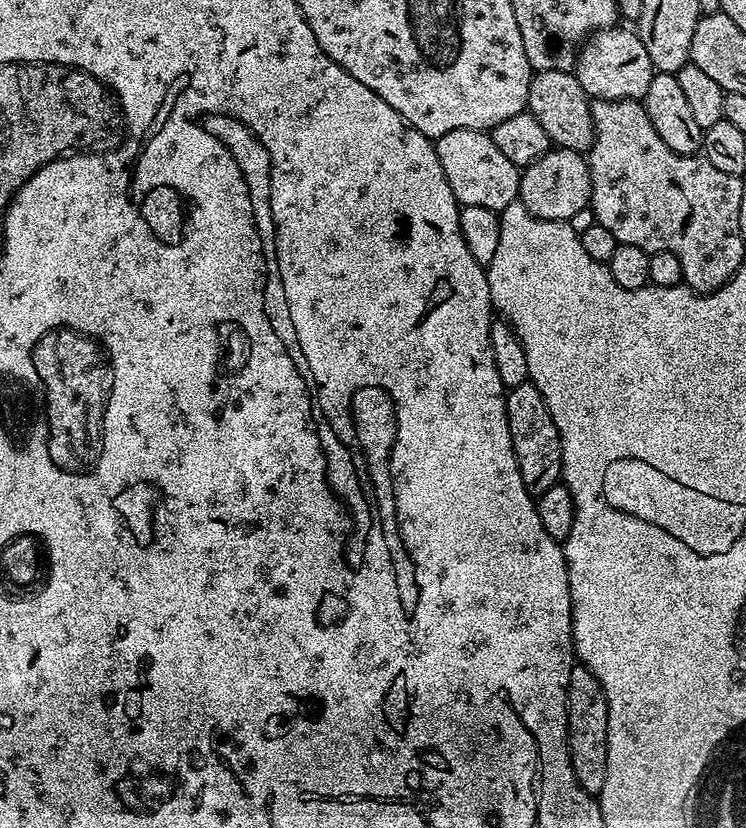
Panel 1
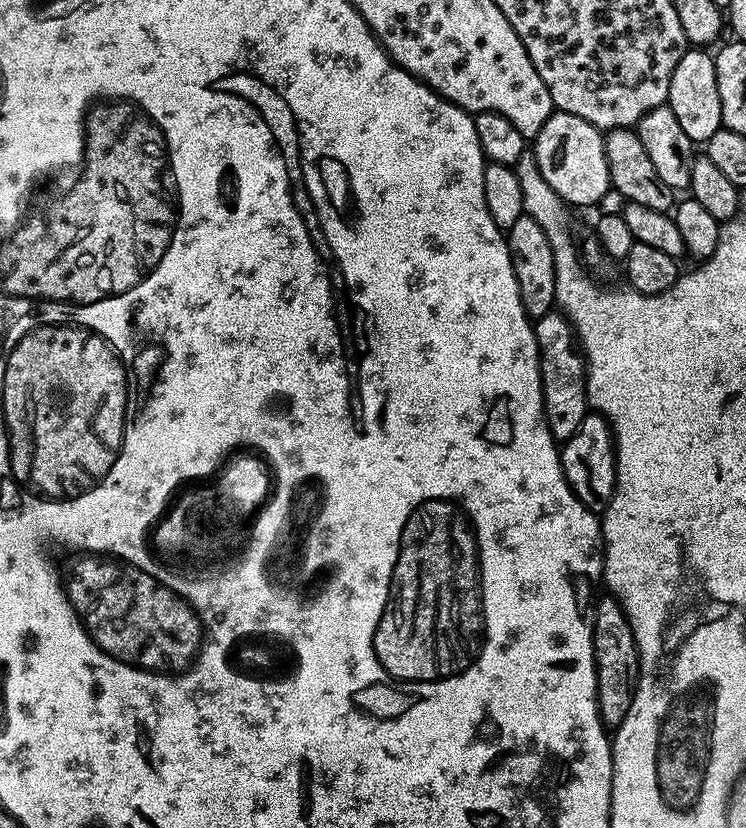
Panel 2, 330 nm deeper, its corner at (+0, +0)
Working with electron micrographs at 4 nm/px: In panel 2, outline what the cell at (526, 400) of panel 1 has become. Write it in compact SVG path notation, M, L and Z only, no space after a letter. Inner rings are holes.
M553 310L535 321L540 347L540 373L544 379L544 410L553 436L557 441L569 440L590 414L588 403L588 365L578 343L576 330L567 316Z

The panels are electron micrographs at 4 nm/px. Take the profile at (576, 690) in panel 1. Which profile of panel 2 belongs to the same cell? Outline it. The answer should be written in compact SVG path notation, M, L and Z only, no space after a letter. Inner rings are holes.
M604 594L596 604L596 617L593 615L590 623L596 659L600 717L609 729L614 730L626 718L626 710L630 710L630 702L634 702L636 682L640 679L640 651L636 649L634 630L630 628L624 607L615 596Z

